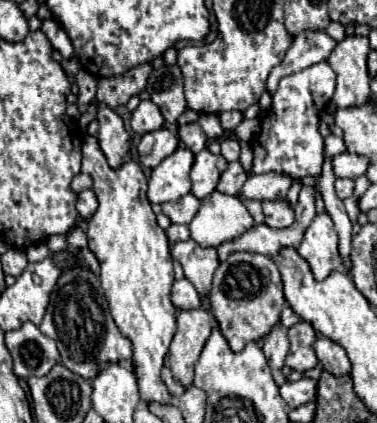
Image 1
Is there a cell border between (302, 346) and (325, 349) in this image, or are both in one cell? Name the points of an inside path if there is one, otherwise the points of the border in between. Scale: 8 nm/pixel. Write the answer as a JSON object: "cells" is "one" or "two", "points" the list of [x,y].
{"cells":"two","points":[[318,336],[316,338],[316,341],[312,344],[312,348],[314,349],[316,356],[318,357],[319,365]]}

